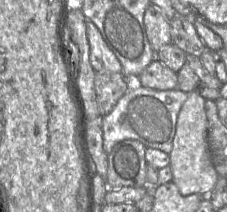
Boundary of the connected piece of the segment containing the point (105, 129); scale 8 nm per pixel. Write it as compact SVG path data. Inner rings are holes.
M131 82L129 90L118 100L112 111L101 117L103 147L108 154L119 142L137 140L147 148L159 149L170 154L176 131L178 113L190 92L179 89L155 90Z

